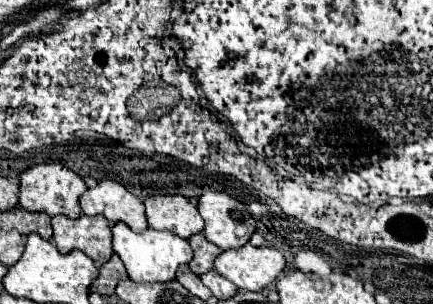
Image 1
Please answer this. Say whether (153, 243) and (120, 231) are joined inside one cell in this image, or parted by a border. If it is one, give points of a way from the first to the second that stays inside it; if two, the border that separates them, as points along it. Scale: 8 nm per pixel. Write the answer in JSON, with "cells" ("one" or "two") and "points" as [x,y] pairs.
{"cells":"one","points":[[137,244]]}

